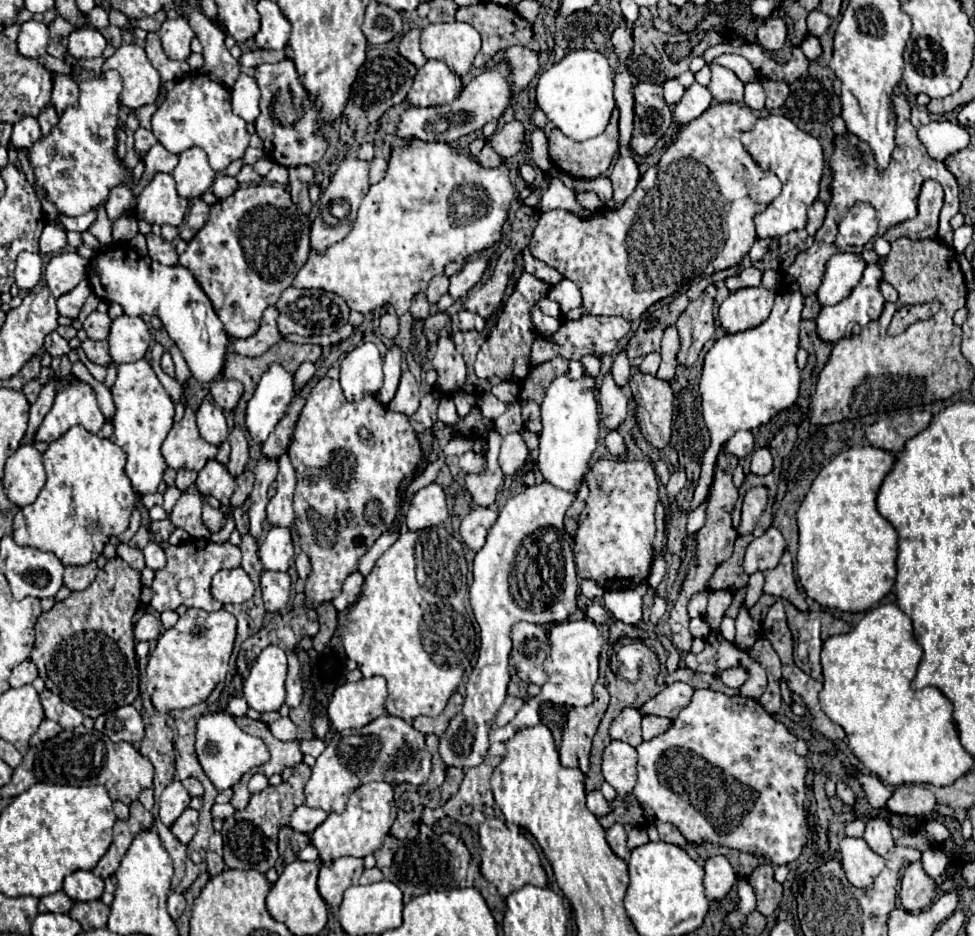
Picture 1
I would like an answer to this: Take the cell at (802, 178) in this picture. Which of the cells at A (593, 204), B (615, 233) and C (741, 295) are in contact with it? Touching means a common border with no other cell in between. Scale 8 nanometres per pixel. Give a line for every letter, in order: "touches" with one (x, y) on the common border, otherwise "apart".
A: apart
B: touches (762, 168)
C: apart

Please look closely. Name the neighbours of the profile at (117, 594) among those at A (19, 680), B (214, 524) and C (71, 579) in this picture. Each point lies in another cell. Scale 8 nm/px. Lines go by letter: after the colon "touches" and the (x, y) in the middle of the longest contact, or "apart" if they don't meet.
A: touches (35, 665)
B: apart
C: touches (88, 585)

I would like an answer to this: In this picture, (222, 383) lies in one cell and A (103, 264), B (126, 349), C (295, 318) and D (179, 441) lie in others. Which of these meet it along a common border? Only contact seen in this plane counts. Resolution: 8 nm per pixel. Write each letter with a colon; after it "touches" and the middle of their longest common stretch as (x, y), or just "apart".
A: touches (213, 378)
B: apart
C: apart
D: apart

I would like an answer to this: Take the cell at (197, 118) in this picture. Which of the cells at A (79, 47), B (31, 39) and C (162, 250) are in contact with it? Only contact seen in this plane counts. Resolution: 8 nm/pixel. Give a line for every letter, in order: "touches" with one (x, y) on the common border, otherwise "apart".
A: apart
B: apart
C: apart

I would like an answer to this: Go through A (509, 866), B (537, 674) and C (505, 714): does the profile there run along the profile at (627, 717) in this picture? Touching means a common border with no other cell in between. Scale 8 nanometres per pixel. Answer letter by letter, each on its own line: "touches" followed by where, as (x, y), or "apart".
A: apart
B: apart
C: apart

